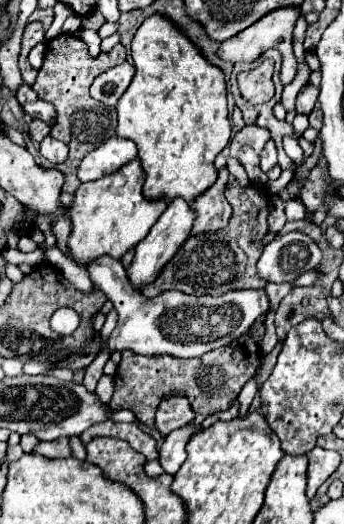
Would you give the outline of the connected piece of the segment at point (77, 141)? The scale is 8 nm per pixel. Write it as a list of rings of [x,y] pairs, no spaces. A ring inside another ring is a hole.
[[[61,34],[47,44],[47,56],[39,70],[33,90],[41,100],[51,102],[57,110],[57,124],[51,130],[51,136],[63,140],[69,146],[69,158],[81,160],[87,152],[101,146],[105,140],[115,136],[117,112],[89,96],[89,86],[101,72],[125,62],[125,48],[117,44],[111,52],[101,52],[97,58],[89,56],[87,44],[71,34]]]

